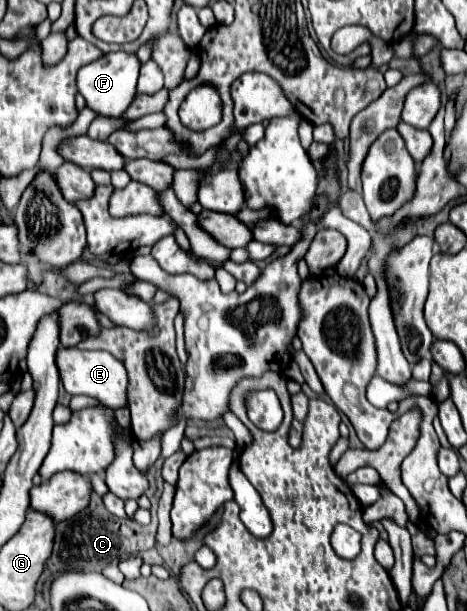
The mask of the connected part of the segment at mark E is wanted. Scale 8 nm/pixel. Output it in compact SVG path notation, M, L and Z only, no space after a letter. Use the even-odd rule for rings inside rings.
M60 347L56 353L56 365L60 371L60 379L64 389L70 395L86 395L98 399L102 405L112 409L122 409L128 403L126 389L128 389L128 373L124 369L124 363L116 357L112 357L108 351L80 351L76 347L64 349Z

